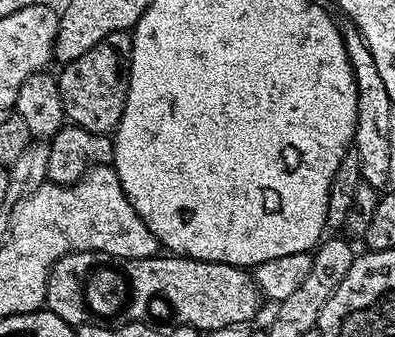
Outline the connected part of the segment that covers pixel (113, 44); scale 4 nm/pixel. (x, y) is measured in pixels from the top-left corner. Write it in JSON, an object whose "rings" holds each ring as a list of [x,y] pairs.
{"rings":[[[115,31],[107,35],[107,39],[99,39],[87,55],[79,55],[70,65],[64,66],[57,77],[59,95],[62,96],[62,109],[66,118],[72,124],[83,127],[92,133],[112,134],[123,115],[123,107],[127,103],[127,91],[129,90],[129,68],[131,67],[131,55],[133,54],[133,35],[129,31]]]}

